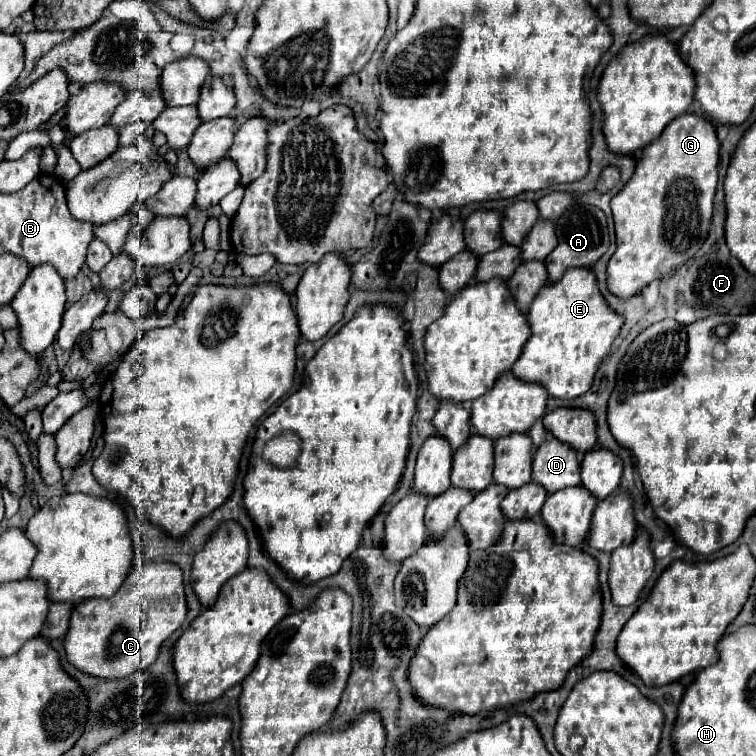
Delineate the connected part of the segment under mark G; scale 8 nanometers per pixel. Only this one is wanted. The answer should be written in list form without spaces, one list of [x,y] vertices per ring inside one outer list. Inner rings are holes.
[[[684,113],[670,121],[662,135],[644,147],[632,179],[612,199],[616,253],[608,263],[610,293],[626,299],[656,277],[686,263],[706,241],[718,183],[720,139],[704,115]]]

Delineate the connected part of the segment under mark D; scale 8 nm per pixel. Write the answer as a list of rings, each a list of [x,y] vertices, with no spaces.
[[[556,437],[544,441],[532,463],[532,479],[546,487],[546,491],[556,493],[560,489],[580,485],[580,459],[576,449],[556,441]]]

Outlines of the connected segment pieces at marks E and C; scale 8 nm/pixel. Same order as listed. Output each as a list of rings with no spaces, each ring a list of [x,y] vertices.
[[[568,269],[560,281],[540,289],[530,305],[528,323],[532,337],[512,367],[514,375],[544,385],[552,397],[574,399],[590,389],[598,365],[624,325],[624,317],[610,309],[592,269]]]
[[[144,561],[144,565],[134,569],[136,571],[130,571],[130,591],[126,579],[112,597],[74,605],[70,629],[64,641],[66,657],[90,675],[118,679],[148,669],[156,661],[162,643],[186,619],[188,603],[184,595],[182,569],[178,565],[166,561]]]

